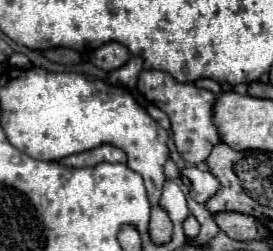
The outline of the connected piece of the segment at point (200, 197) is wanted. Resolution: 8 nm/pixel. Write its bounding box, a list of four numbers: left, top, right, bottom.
[184,166,220,204]

